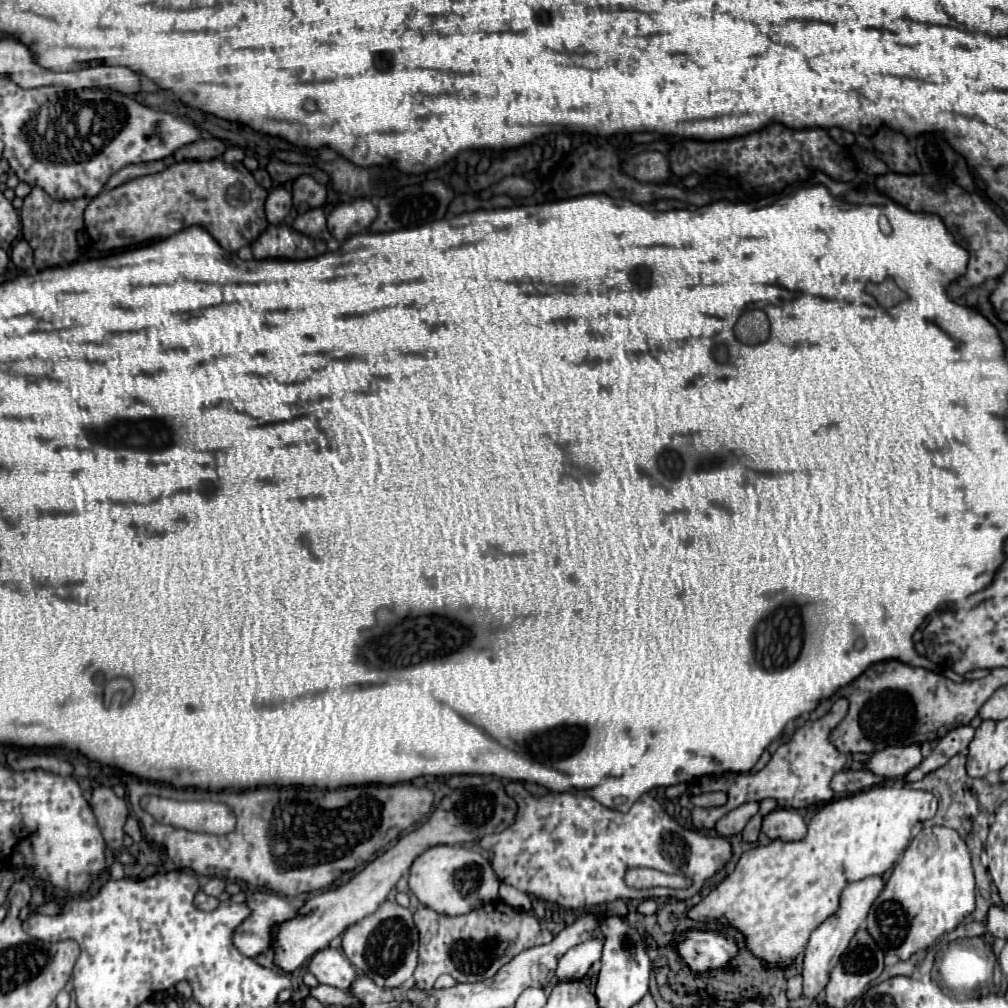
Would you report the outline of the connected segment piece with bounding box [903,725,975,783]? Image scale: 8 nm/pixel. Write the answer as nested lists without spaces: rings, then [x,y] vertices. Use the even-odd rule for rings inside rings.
[[[965,725],[965,727],[959,727],[959,729],[953,729],[951,733],[947,733],[943,739],[939,739],[939,745],[935,745],[935,749],[931,751],[929,757],[925,757],[915,769],[911,769],[903,781],[905,783],[913,783],[913,781],[919,781],[923,779],[927,773],[943,767],[953,755],[961,753],[963,749],[967,749],[969,741],[973,739],[973,733],[975,729]]]

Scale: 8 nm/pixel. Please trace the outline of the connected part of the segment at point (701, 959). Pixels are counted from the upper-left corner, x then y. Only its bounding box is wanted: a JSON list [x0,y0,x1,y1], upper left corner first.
[677,929,737,973]

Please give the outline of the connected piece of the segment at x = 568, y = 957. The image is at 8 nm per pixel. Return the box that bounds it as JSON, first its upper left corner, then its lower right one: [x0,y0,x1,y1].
[555,937,603,981]

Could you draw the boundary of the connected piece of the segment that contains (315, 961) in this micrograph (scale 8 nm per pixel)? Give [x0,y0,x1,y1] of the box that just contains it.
[309,947,355,989]

